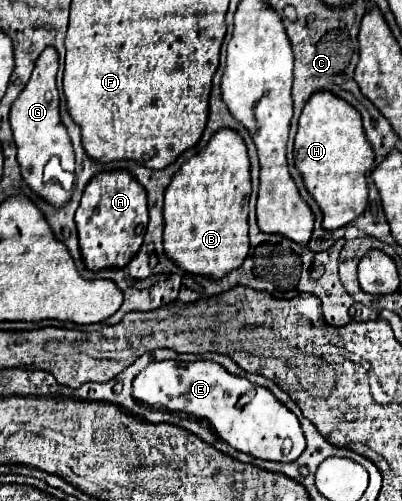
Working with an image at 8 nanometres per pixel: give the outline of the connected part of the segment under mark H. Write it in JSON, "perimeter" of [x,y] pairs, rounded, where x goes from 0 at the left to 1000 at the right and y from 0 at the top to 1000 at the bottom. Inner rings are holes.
{"perimeter":[[[816,182],[781,186],[766,210],[756,210],[746,230],[731,317],[766,385],[801,417],[806,457],[816,461],[846,457],[910,421],[915,413],[910,349],[920,345],[930,313],[935,305],[925,285],[910,277],[896,226],[856,198]]]}

